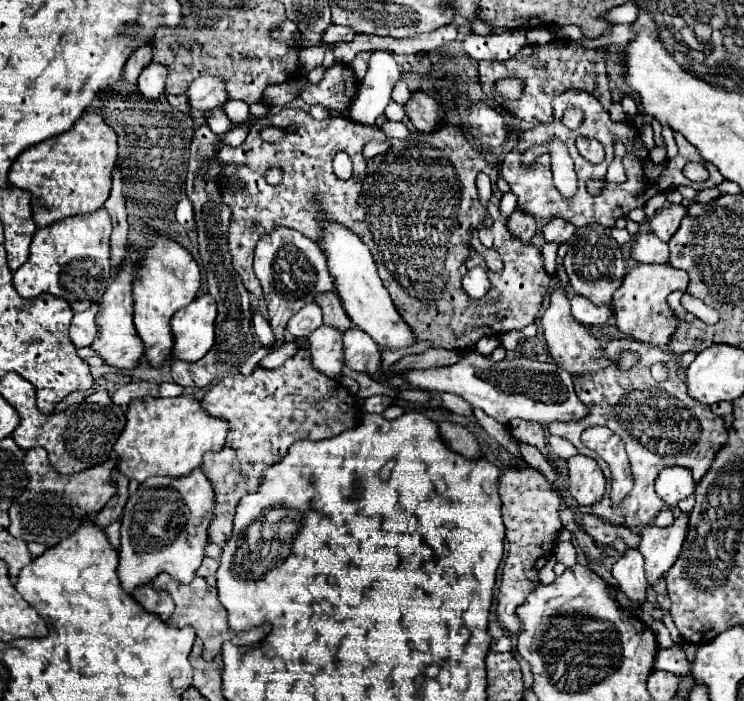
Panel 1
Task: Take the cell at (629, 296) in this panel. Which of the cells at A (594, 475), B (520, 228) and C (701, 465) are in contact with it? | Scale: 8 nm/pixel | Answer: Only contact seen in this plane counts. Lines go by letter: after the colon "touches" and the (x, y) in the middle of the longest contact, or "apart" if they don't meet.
A: apart
B: apart
C: touches (645, 342)

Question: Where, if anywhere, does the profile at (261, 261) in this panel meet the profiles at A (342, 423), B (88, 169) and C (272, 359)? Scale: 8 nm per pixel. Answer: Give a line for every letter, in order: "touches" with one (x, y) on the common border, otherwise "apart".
A: touches (247, 375)
B: apart
C: touches (270, 351)

